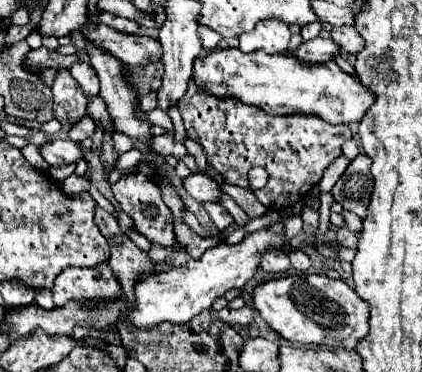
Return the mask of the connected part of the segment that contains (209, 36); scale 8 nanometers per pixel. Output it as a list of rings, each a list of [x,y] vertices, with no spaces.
[[[207,26],[199,28],[199,36],[203,36],[203,46],[205,48],[215,48],[219,44],[219,40],[221,40],[221,34],[211,30],[211,28],[207,28]]]

